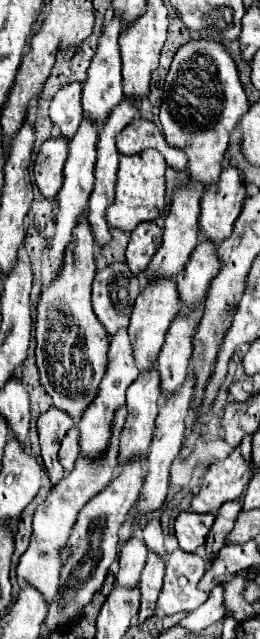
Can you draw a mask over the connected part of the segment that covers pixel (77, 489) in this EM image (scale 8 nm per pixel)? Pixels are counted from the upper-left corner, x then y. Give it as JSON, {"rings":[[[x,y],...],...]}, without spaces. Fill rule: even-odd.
{"rings":[[[119,408],[115,422],[113,422],[113,436],[111,436],[111,444],[107,448],[107,454],[103,456],[103,460],[87,460],[87,458],[79,458],[73,472],[69,472],[45,498],[43,504],[37,506],[35,516],[33,516],[33,536],[29,542],[29,548],[25,550],[25,554],[19,560],[17,566],[17,578],[21,584],[29,584],[33,586],[37,592],[41,592],[41,596],[51,602],[57,596],[57,588],[59,588],[59,568],[61,568],[61,548],[67,546],[67,538],[69,532],[77,520],[79,510],[97,494],[101,492],[115,476],[117,472],[117,454],[119,454],[119,432],[123,428],[127,416],[127,408]]]}

